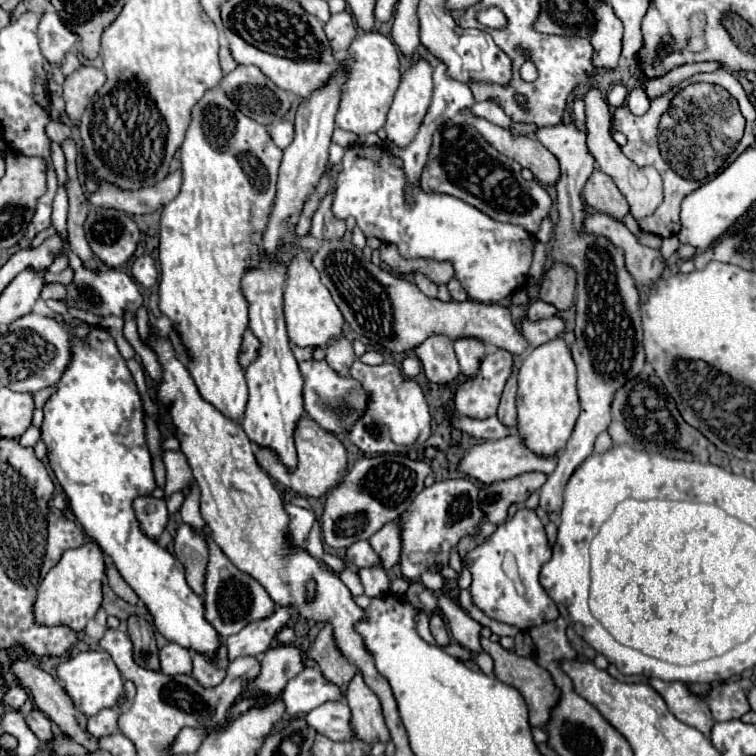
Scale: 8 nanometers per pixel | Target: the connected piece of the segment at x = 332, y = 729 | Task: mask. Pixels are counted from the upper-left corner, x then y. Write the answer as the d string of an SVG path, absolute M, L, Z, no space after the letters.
M338 701L338 703L324 703L312 709L306 715L306 721L318 733L330 739L336 739L336 741L344 741L344 739L352 739L352 719L350 717L352 715L348 711L348 705L344 701Z

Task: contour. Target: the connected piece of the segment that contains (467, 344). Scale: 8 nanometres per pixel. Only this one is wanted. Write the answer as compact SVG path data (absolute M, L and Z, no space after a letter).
M456 339L454 351L460 361L460 369L464 375L474 375L482 357L486 355L486 345L480 339Z

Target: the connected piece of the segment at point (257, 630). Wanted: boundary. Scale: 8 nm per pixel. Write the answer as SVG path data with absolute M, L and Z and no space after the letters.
M276 605L276 611L268 619L260 619L260 623L248 623L240 633L230 635L226 639L228 659L238 659L240 655L262 655L274 641L274 637L288 625L292 619L292 607Z

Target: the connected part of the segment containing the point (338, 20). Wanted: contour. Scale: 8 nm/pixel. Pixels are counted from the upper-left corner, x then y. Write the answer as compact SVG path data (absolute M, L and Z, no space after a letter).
M348 11L332 15L332 19L324 25L324 29L334 53L342 53L350 45L350 41L356 37L356 27Z

